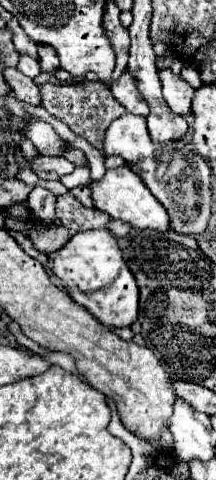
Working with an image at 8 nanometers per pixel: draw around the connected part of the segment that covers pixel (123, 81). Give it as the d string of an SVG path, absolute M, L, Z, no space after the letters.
M124 70L124 74L110 84L110 90L112 90L114 98L116 98L130 114L148 116L148 104L146 104L146 100L142 100L140 90L136 88L136 80L132 80L132 76L128 76L128 70Z

